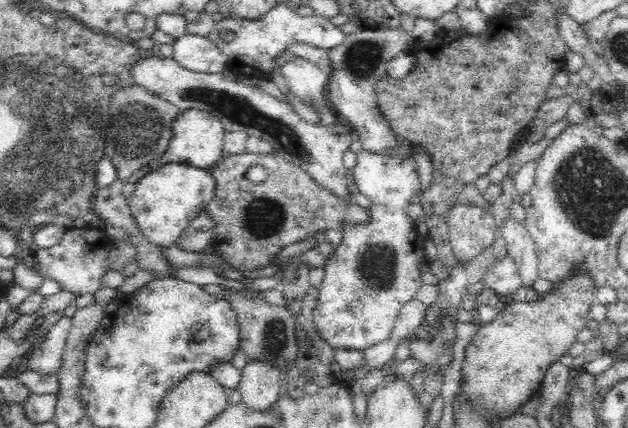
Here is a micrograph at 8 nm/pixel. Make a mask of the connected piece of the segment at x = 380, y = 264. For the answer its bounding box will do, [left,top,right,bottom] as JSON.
[312,149,429,350]

